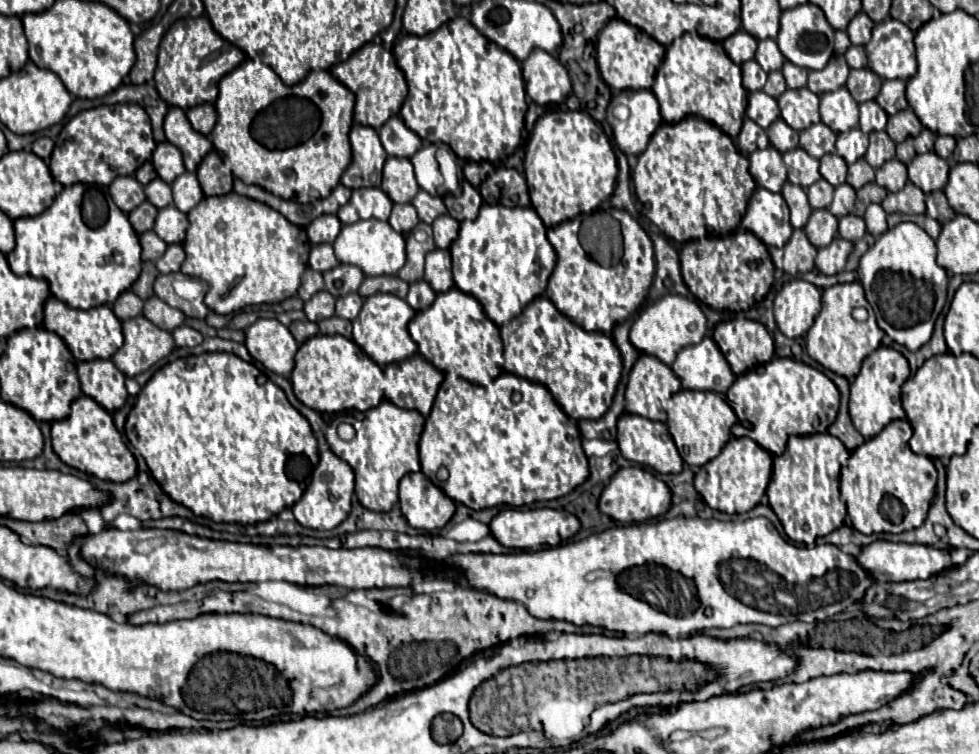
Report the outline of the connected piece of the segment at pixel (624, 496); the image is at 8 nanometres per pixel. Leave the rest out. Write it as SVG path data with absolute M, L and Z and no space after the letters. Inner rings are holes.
M640 466L620 468L610 478L610 482L604 486L604 490L598 498L598 510L602 514L610 516L612 520L618 520L618 522L644 522L644 520L662 516L662 514L668 512L670 504L672 502L670 502L668 486Z

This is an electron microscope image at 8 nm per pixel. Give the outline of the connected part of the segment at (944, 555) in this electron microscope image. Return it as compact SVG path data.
M876 540L864 546L862 556L858 558L860 566L868 570L874 580L880 582L904 582L904 580L926 580L928 576L936 576L936 572L944 572L944 568L954 568L950 550L932 548L926 544L894 544L886 540Z

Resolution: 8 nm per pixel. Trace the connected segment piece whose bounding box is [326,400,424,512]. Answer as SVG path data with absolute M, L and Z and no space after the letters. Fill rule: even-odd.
M384 400L380 406L368 410L362 420L348 414L340 414L326 430L326 440L330 450L348 462L356 474L356 498L364 508L372 512L388 512L398 502L398 482L408 472L420 470L418 458L418 440L424 428L424 416L420 412L396 408L392 402ZM340 422L350 422L356 430L356 436L350 442L344 442L336 434Z

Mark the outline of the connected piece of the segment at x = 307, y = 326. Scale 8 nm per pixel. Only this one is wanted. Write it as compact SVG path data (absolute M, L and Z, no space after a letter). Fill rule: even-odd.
M304 320L304 322L292 322L290 324L290 332L292 332L294 340L298 344L302 344L304 340L308 340L308 338L312 338L312 336L318 334L318 324L308 322L308 320Z

